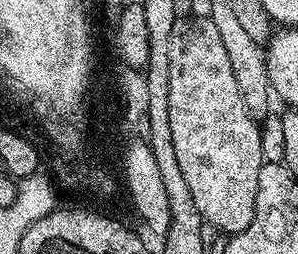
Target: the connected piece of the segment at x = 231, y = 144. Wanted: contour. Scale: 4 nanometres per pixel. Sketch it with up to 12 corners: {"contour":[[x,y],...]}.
{"contour":[[209,16],[170,37],[172,144],[203,223],[252,224],[260,126]]}

